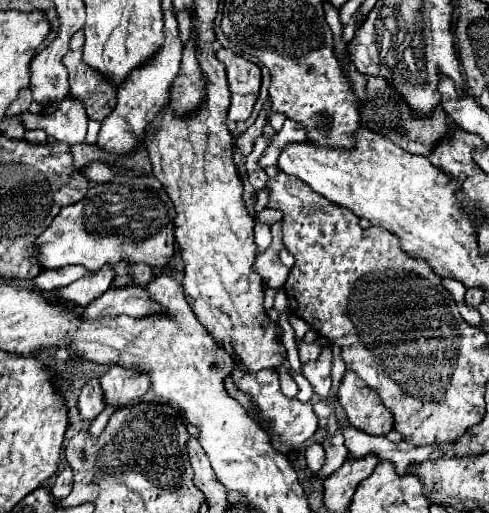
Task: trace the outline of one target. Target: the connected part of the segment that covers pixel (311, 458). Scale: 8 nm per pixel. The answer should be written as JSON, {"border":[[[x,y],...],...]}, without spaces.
{"border":[[[313,443],[313,445],[307,447],[307,451],[305,451],[305,459],[307,459],[307,467],[309,467],[313,473],[317,473],[317,471],[321,469],[323,455],[325,455],[325,451],[323,451],[323,447],[321,447],[319,443]]]}

